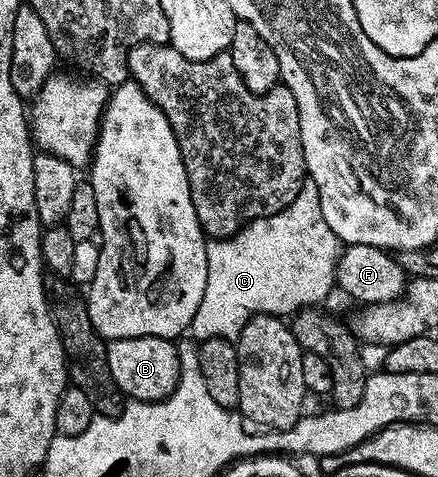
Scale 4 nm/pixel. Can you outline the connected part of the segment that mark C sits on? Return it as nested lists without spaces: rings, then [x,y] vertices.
[[[305,180],[294,203],[269,217],[259,217],[232,237],[207,242],[208,274],[202,303],[190,326],[191,340],[239,338],[250,318],[258,313],[292,315],[297,309],[316,307],[336,285],[336,262],[342,242],[322,219],[318,187]]]

